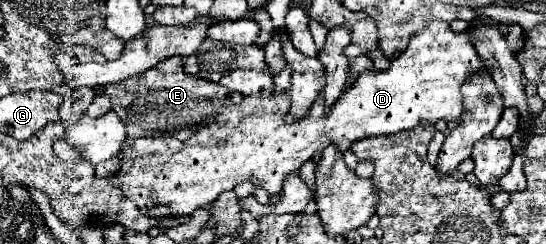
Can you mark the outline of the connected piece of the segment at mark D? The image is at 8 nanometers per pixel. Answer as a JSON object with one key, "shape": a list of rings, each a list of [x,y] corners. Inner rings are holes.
{"shape":[[[433,21],[409,41],[409,47],[391,61],[391,67],[381,73],[365,71],[357,77],[357,81],[345,89],[341,99],[331,107],[331,113],[325,115],[325,105],[319,93],[313,103],[309,115],[303,121],[293,125],[285,125],[283,119],[289,113],[289,95],[269,95],[269,97],[245,97],[239,105],[225,105],[213,117],[211,125],[201,127],[187,141],[179,141],[175,137],[143,137],[143,139],[127,139],[121,147],[119,169],[109,173],[109,181],[113,187],[121,189],[127,199],[137,203],[143,215],[147,217],[181,217],[191,215],[195,209],[211,205],[223,191],[231,191],[235,185],[243,181],[257,179],[257,187],[265,189],[269,195],[279,195],[283,189],[283,181],[289,173],[299,171],[305,161],[309,161],[315,153],[323,151],[327,145],[337,145],[341,153],[345,153],[351,143],[373,137],[373,135],[393,135],[399,131],[413,129],[421,121],[435,123],[439,119],[457,121],[465,113],[461,85],[483,69],[483,61],[477,55],[471,35],[467,31],[455,33],[447,21]]]}

